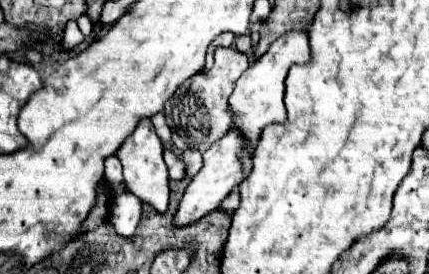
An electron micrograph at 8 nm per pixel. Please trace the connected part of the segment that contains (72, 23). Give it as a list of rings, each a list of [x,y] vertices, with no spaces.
[[[70,20],[65,27],[63,40],[61,41],[61,45],[65,50],[69,50],[73,48],[75,45],[79,43],[79,37],[84,37],[81,33],[76,20]]]

